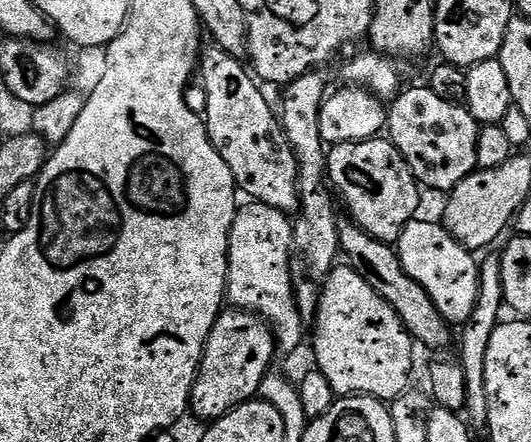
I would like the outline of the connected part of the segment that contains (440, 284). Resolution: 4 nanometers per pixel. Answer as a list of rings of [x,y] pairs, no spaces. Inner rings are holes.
[[[415,218],[405,225],[396,249],[406,274],[412,276],[428,292],[442,318],[452,326],[465,325],[479,299],[481,267],[477,257],[460,245],[439,221],[430,222],[421,218]]]

